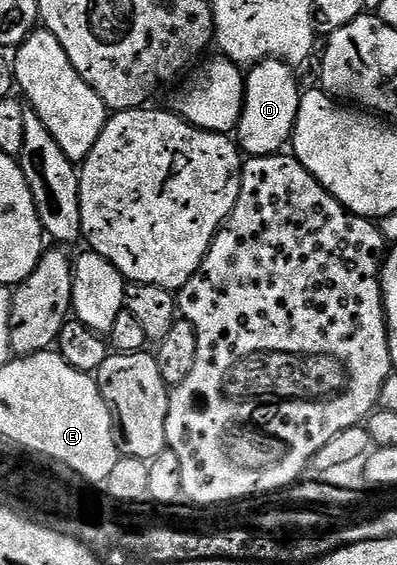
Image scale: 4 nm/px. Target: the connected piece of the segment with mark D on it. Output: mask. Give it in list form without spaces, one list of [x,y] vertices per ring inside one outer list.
[[[271,59],[258,62],[245,74],[246,94],[242,100],[242,114],[236,130],[236,141],[243,154],[263,157],[281,153],[287,148],[294,136],[300,96],[294,73],[295,70],[286,62]]]

